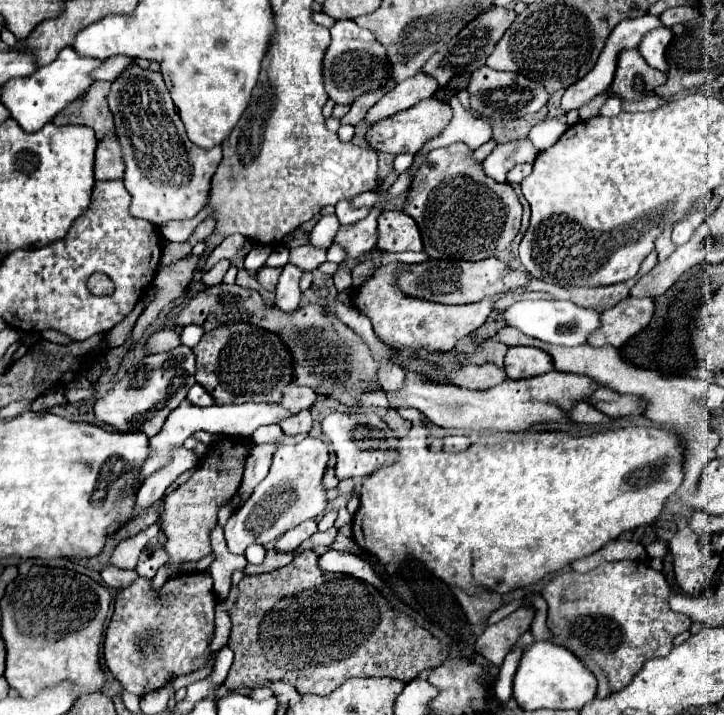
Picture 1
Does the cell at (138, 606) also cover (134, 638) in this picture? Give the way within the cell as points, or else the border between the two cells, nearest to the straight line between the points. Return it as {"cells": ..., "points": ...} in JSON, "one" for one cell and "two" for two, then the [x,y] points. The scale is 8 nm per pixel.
{"cells":"one","points":[[136,621]]}

